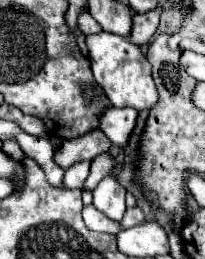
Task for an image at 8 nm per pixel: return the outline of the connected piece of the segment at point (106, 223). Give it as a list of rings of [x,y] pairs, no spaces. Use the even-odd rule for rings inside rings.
[[[92,204],[83,208],[82,217],[88,229],[106,231],[106,233],[114,233],[114,235],[120,231],[118,223],[112,223],[104,213],[100,213]]]

